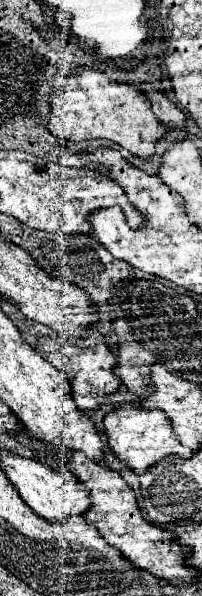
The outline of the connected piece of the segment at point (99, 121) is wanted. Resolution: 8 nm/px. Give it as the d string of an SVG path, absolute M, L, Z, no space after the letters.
M78 69L70 77L56 81L48 129L56 137L70 141L108 139L140 159L150 159L156 153L156 143L168 133L140 89L108 81L98 69Z

